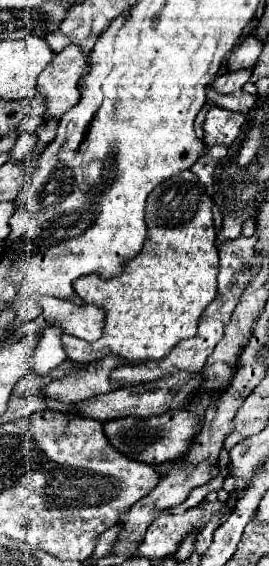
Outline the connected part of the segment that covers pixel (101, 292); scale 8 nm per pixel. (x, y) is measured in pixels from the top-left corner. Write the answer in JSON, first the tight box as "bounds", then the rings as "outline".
{"bounds":[62,169,218,365],"outline":[[[190,169],[164,181],[148,195],[146,225],[148,225],[148,237],[144,241],[142,251],[132,261],[126,263],[120,275],[110,279],[104,279],[98,275],[84,275],[74,281],[74,291],[84,303],[98,305],[106,311],[106,325],[104,325],[102,337],[94,343],[88,343],[76,337],[62,337],[66,355],[72,361],[92,363],[108,355],[114,355],[114,357],[130,359],[134,365],[140,365],[152,359],[166,357],[178,341],[196,335],[198,319],[202,311],[216,297],[218,251],[214,247],[216,229],[212,221],[212,199],[208,197],[206,187],[198,181],[198,177]]]}

